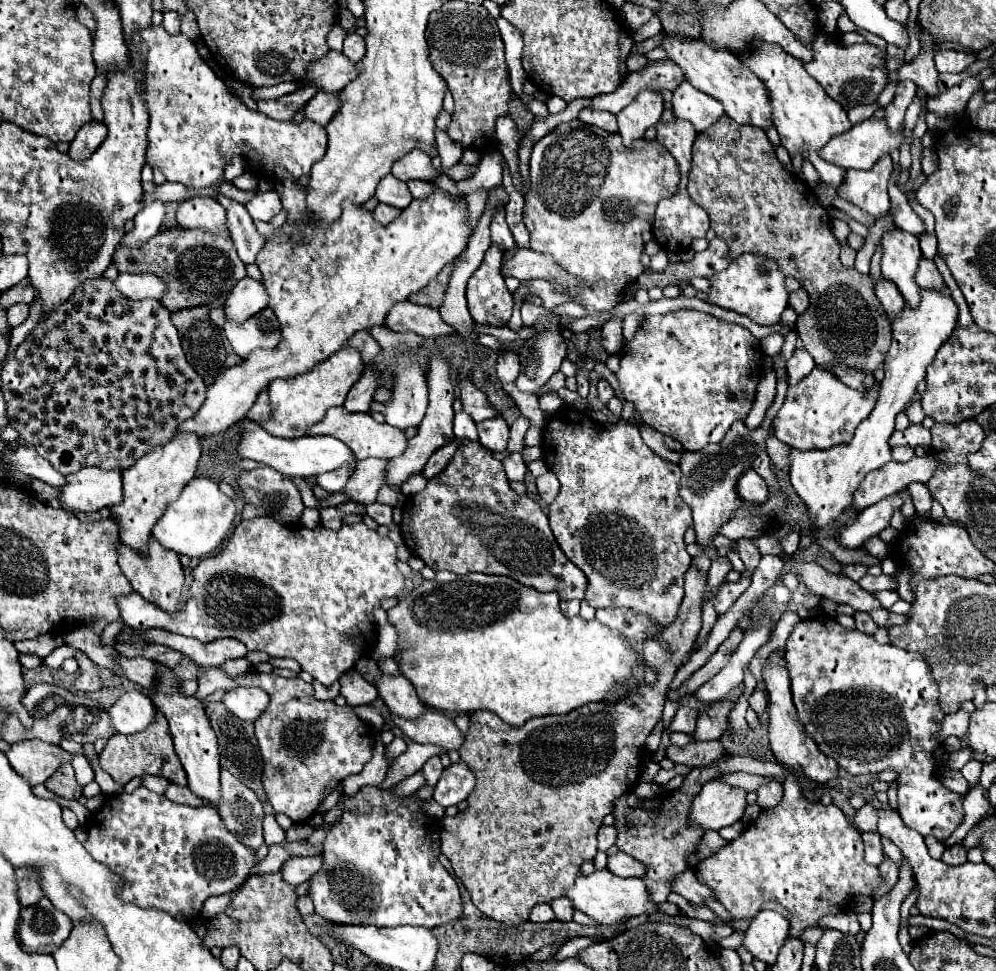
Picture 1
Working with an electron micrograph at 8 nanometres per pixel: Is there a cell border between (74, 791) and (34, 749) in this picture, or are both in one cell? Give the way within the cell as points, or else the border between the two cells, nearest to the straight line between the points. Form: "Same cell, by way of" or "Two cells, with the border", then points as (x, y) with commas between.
Two cells, with the border (44, 784), (57, 771), (57, 768), (59, 768), (59, 766), (62, 766), (66, 763), (70, 763)

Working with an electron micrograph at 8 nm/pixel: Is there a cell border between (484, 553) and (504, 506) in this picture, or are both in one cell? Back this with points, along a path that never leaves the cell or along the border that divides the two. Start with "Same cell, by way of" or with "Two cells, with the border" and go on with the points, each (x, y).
Same cell, by way of (507, 533)

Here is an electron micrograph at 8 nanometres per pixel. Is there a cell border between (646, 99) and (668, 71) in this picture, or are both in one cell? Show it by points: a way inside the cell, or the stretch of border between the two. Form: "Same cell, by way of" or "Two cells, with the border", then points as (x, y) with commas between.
Two cells, with the border (616, 115), (619, 112), (621, 112), (621, 110), (625, 108), (625, 106), (628, 106), (637, 97), (637, 94), (641, 90), (649, 89), (661, 93)

